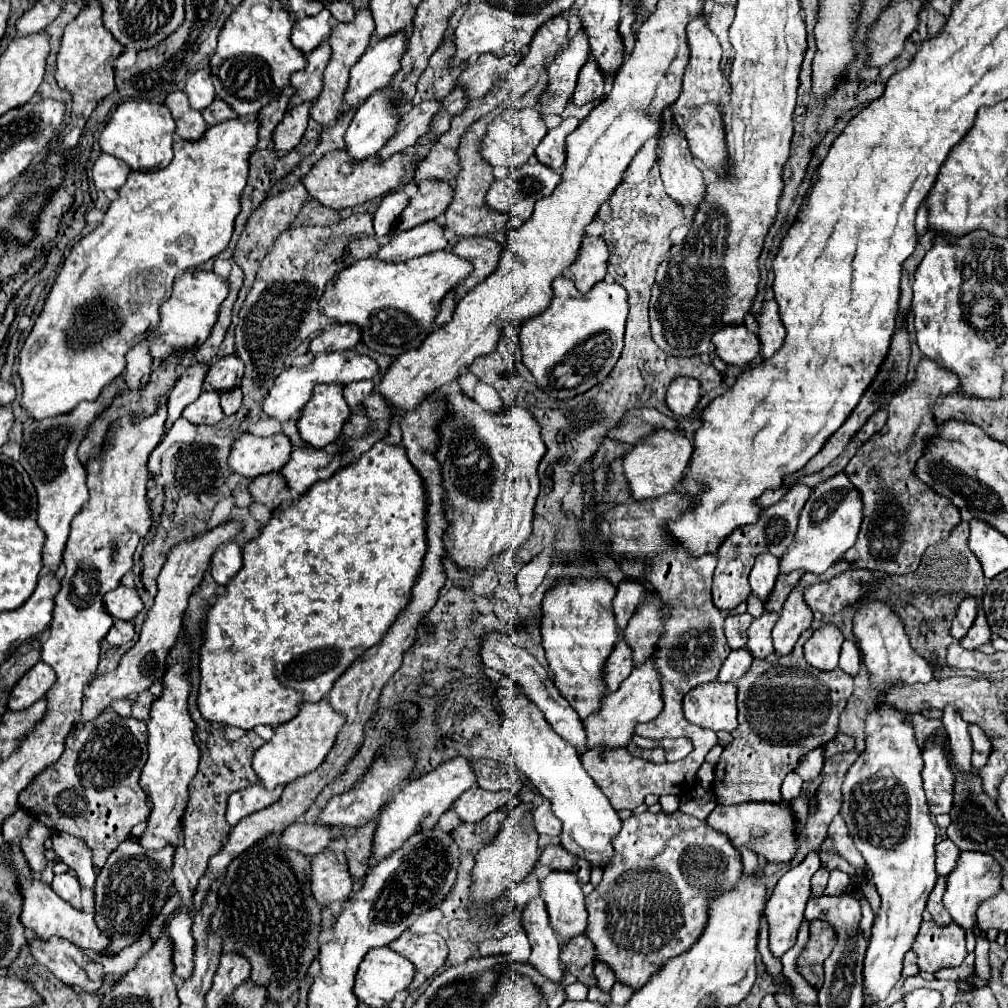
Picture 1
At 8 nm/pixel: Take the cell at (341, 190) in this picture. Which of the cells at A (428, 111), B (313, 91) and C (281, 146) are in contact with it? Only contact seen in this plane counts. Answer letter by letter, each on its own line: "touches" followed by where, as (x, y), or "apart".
A: touches (387, 157)
B: apart
C: apart

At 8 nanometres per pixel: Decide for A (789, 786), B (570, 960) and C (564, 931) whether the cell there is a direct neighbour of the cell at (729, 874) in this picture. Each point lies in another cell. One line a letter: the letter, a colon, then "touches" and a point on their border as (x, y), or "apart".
A: apart
B: touches (593, 944)
C: touches (587, 915)

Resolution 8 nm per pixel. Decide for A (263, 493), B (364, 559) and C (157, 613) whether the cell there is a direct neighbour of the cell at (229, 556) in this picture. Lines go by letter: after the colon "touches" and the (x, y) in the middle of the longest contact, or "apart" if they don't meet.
A: apart
B: touches (238, 570)
C: touches (214, 552)

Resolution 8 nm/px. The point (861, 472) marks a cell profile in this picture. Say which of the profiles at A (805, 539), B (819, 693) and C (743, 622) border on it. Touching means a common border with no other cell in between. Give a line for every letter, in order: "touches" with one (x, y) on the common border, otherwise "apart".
A: touches (858, 532)
B: touches (795, 643)
C: apart

